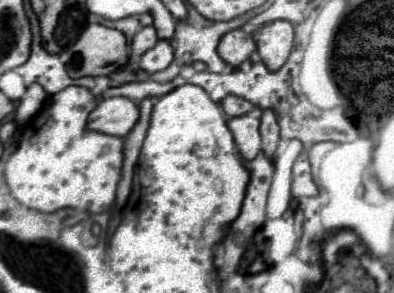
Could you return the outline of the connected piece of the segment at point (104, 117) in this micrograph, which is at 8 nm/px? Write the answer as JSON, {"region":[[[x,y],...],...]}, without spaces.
{"region":[[[112,96],[100,100],[96,110],[90,114],[88,128],[124,138],[136,126],[138,118],[140,108],[134,100],[124,96]]]}

